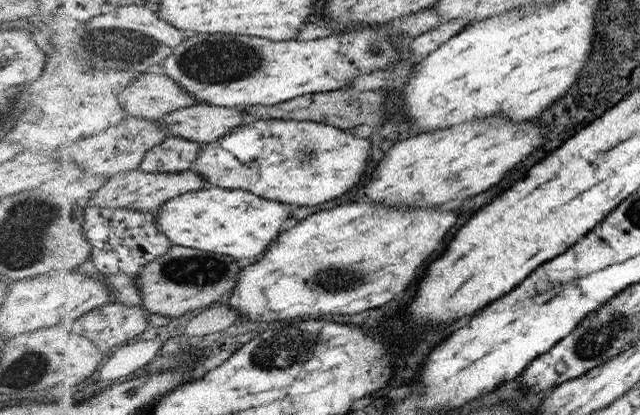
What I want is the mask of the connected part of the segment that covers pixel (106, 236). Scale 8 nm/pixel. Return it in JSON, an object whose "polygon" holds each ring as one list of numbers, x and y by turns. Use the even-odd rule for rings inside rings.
{"polygon":[[88,207,83,229,86,238,93,246,90,266,105,275,116,275,119,272,137,275,157,258,165,257,165,254,175,248,175,244,159,230,156,223,157,215,151,210]]}

